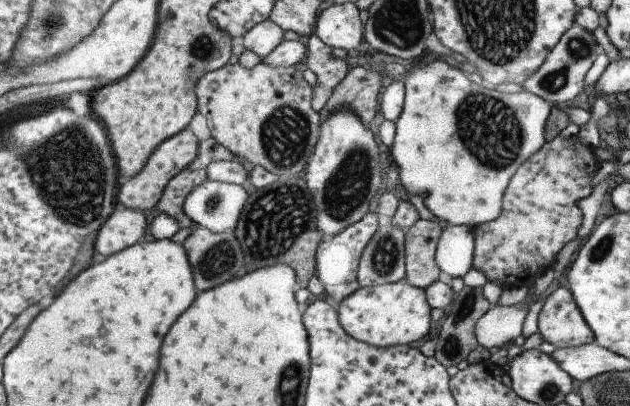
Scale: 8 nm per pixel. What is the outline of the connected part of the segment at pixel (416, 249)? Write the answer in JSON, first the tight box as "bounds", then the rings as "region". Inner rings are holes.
{"bounds":[406,217,444,289],"region":[[[421,217],[406,231],[406,279],[426,289],[441,278],[436,252],[444,227],[439,221]]]}

